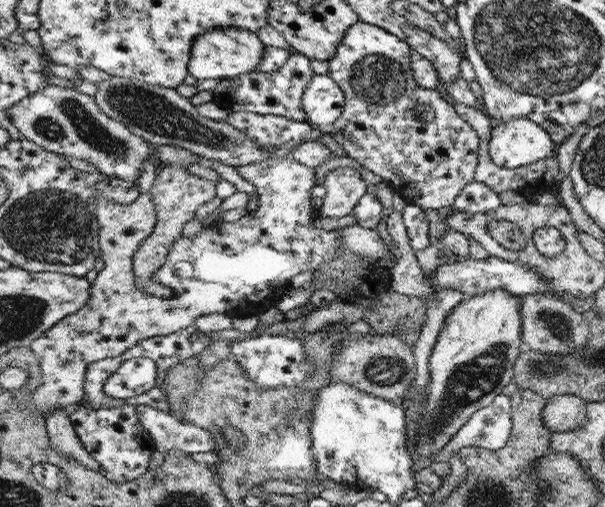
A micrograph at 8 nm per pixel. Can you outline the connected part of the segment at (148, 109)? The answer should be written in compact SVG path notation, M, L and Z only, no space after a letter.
M112 76L98 83L95 102L108 117L125 125L134 135L158 145L176 145L192 153L222 161L230 166L260 163L269 155L261 150L256 138L232 127L226 121L202 117L197 107L186 97L180 96L176 88L152 86L132 77Z

